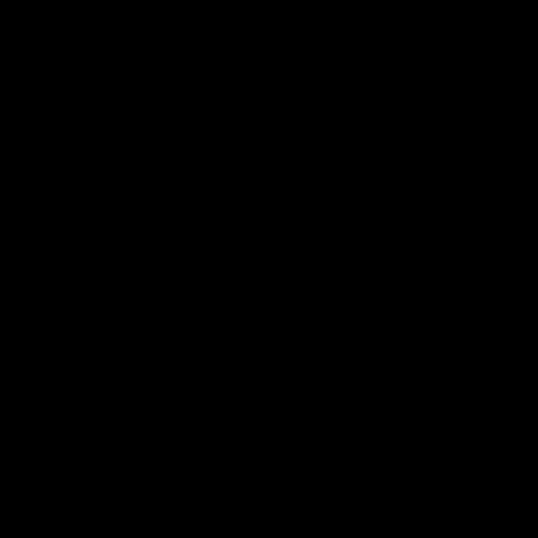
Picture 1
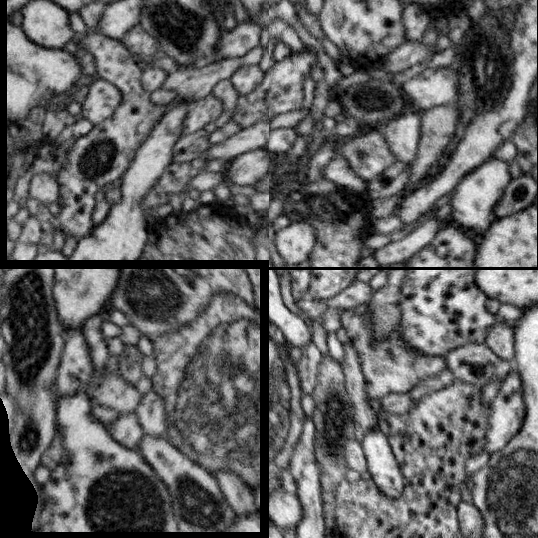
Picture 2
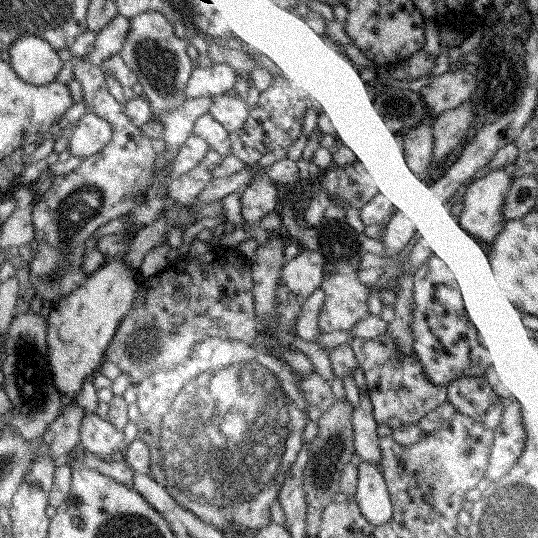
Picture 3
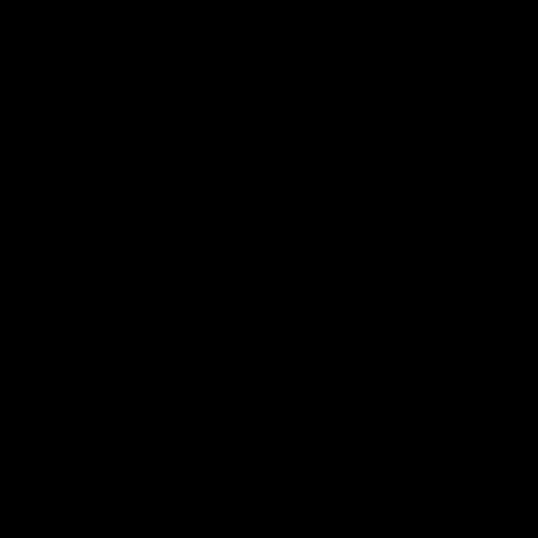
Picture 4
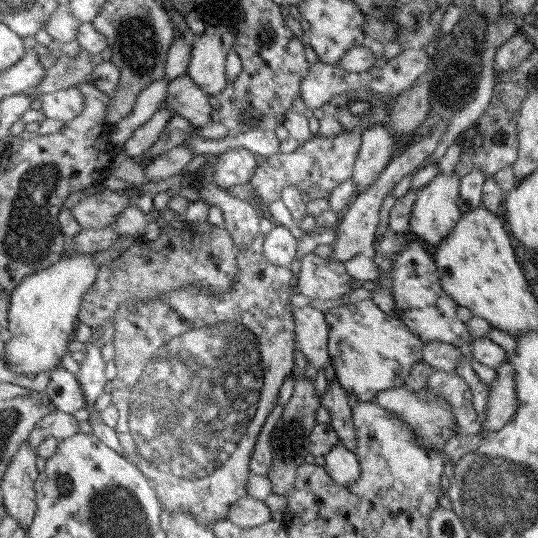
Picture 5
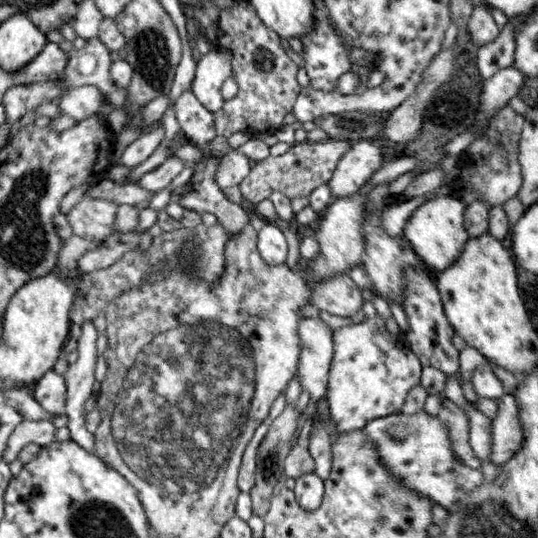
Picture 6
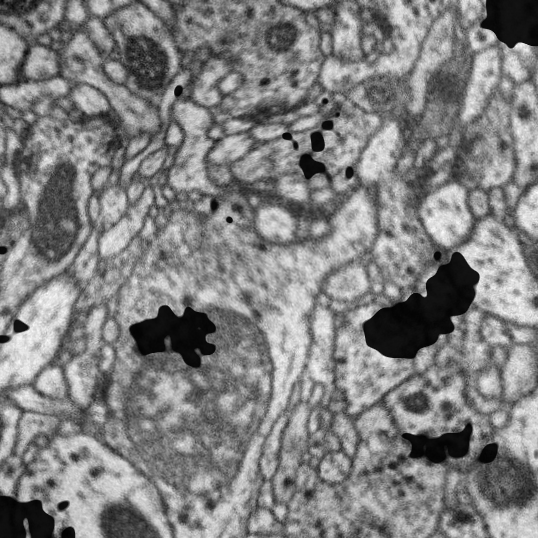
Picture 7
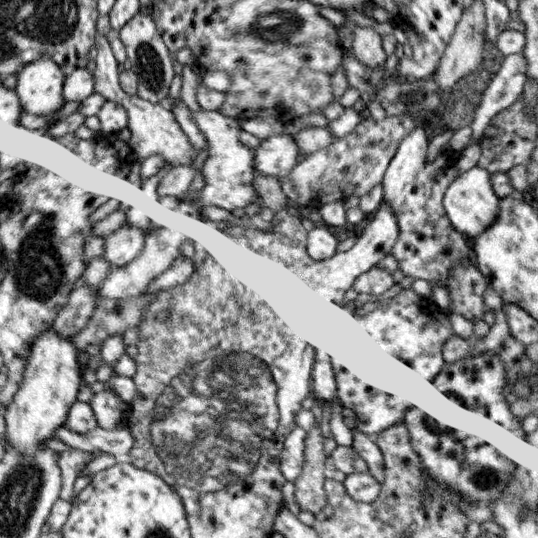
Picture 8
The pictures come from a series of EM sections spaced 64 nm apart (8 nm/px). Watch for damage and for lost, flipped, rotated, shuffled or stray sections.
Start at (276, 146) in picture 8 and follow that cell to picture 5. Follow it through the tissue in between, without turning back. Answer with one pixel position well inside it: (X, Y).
(237, 167)

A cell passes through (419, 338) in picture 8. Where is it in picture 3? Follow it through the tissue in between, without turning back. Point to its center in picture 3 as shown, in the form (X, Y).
(401, 393)

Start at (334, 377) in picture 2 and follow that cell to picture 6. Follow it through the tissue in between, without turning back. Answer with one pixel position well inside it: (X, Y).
(271, 456)

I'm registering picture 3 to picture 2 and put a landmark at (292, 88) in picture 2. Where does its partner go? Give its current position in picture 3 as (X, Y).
(284, 119)

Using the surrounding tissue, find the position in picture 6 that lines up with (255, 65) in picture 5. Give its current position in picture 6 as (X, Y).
(251, 86)

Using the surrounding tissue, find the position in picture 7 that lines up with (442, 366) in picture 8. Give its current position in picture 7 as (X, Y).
(414, 371)

